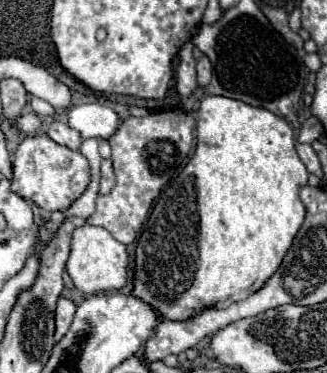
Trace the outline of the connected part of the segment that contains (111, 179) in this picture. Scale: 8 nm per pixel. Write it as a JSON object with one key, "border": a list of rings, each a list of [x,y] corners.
{"border":[[[107,159],[107,161],[101,163],[101,187],[99,187],[99,193],[105,195],[105,193],[109,193],[113,187],[115,187],[115,173],[113,173],[111,161]]]}

